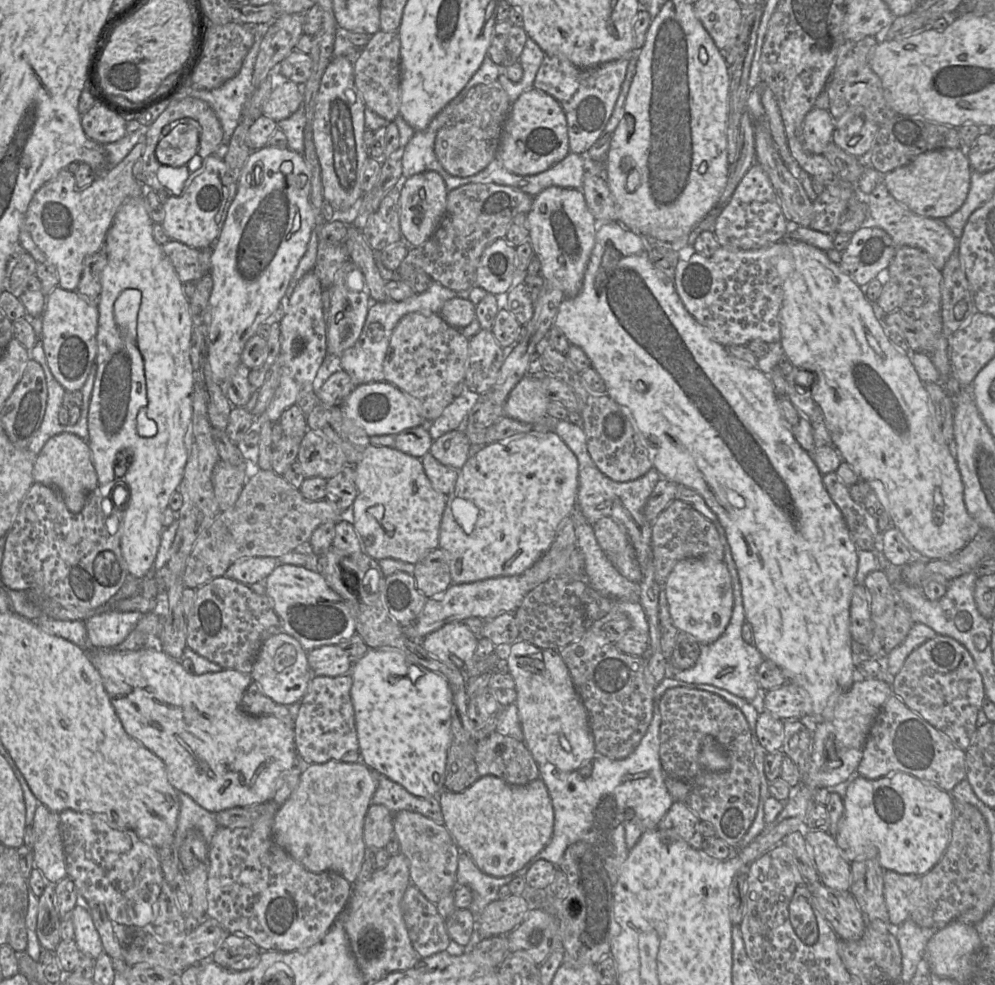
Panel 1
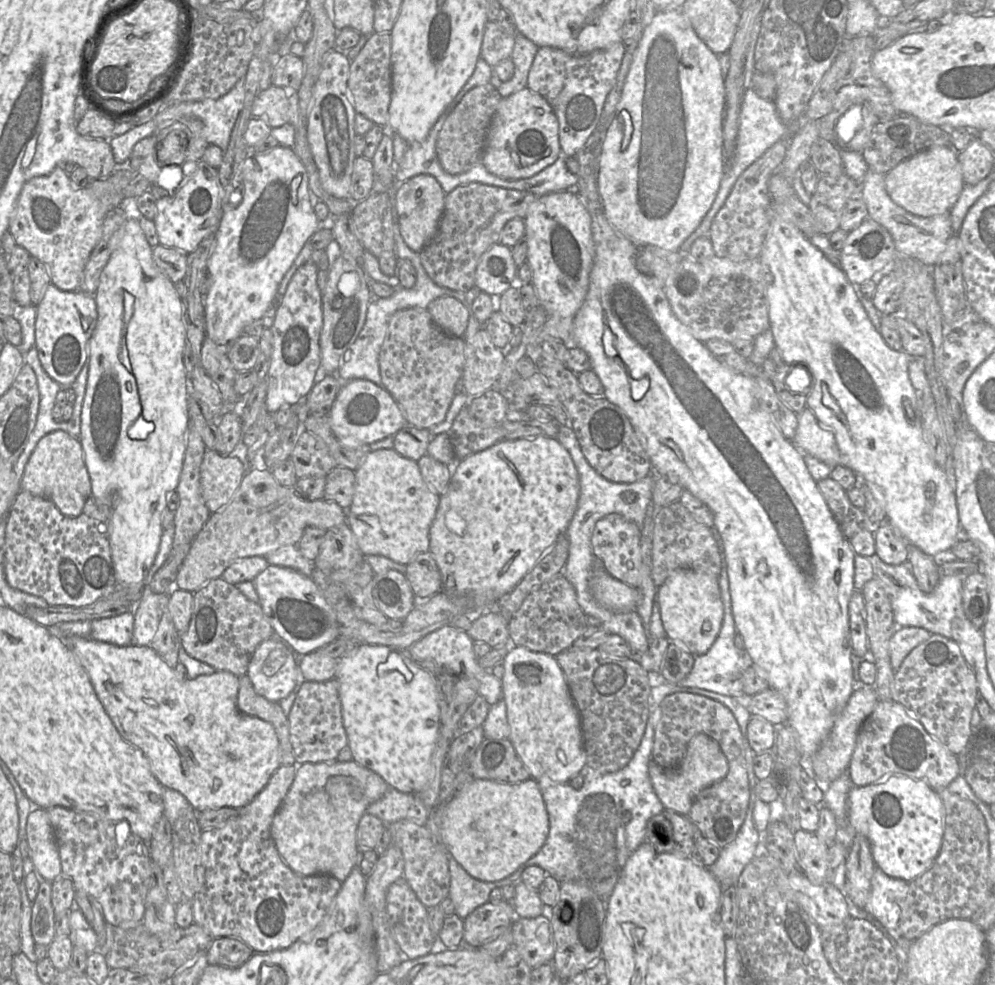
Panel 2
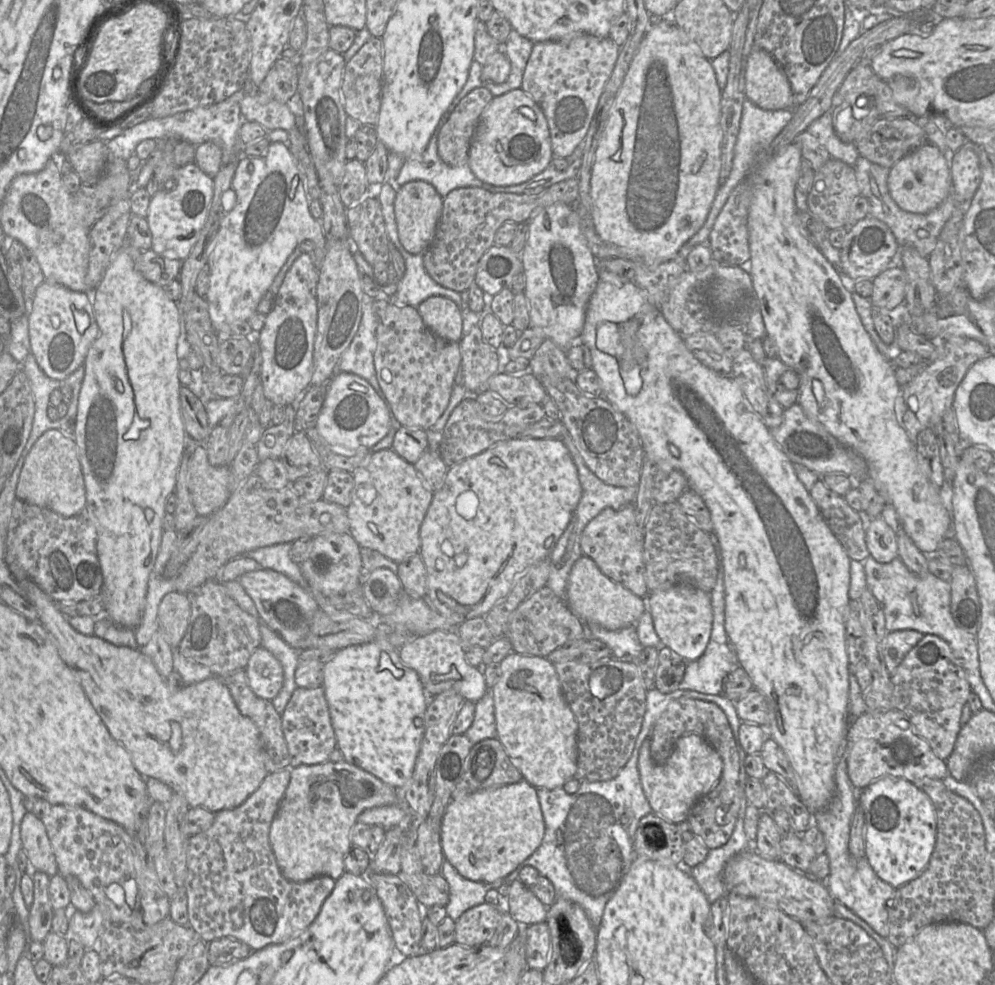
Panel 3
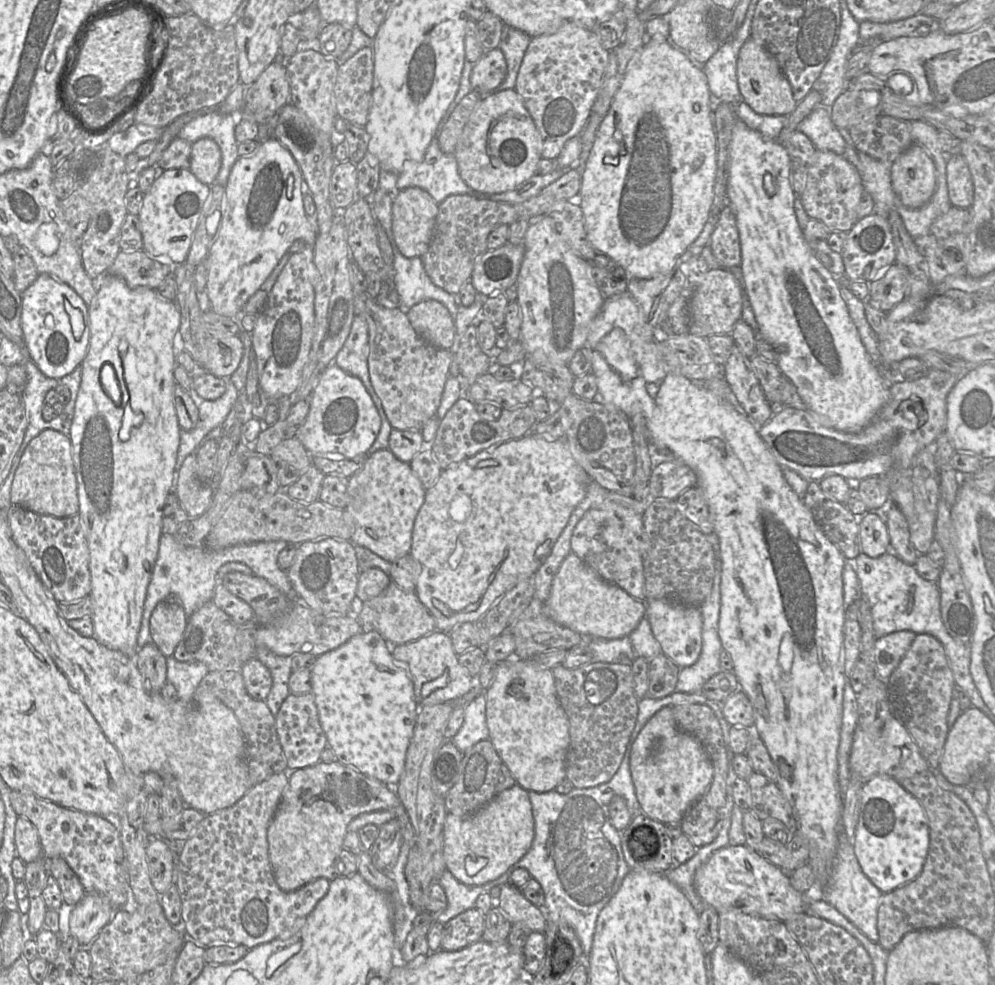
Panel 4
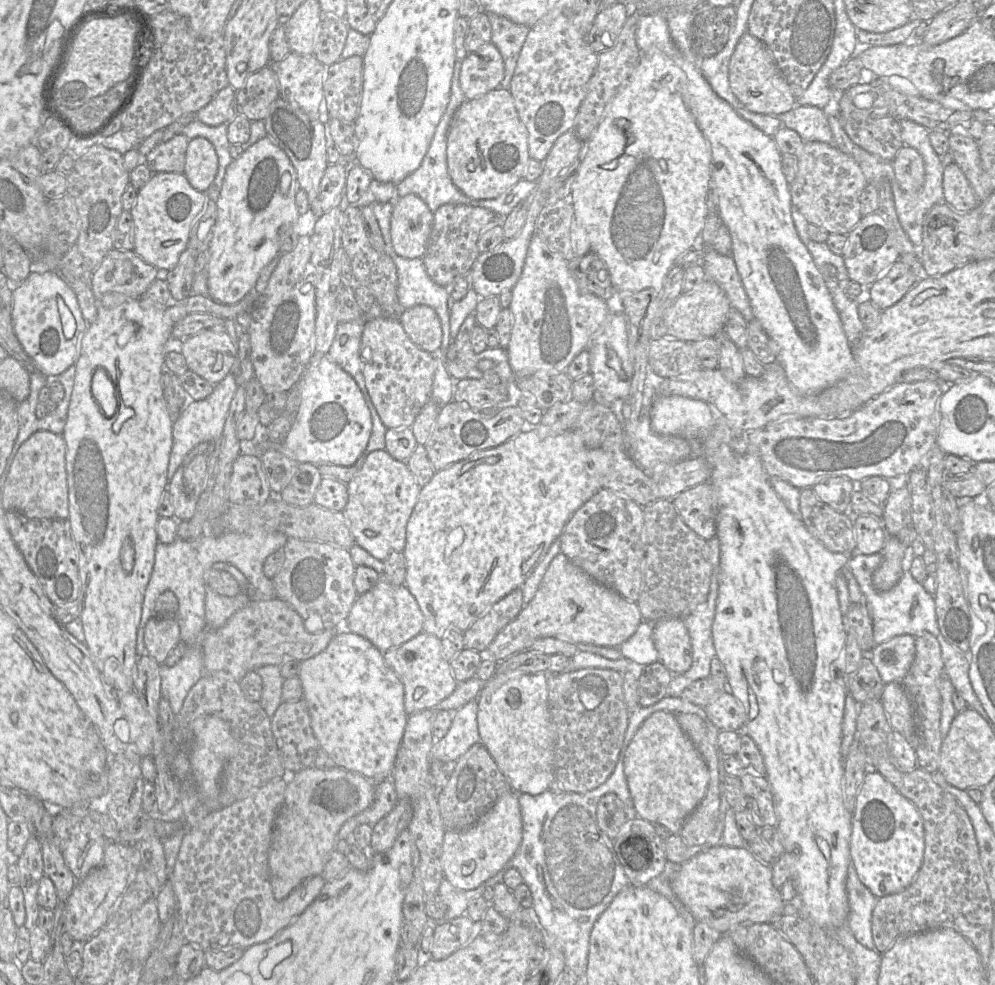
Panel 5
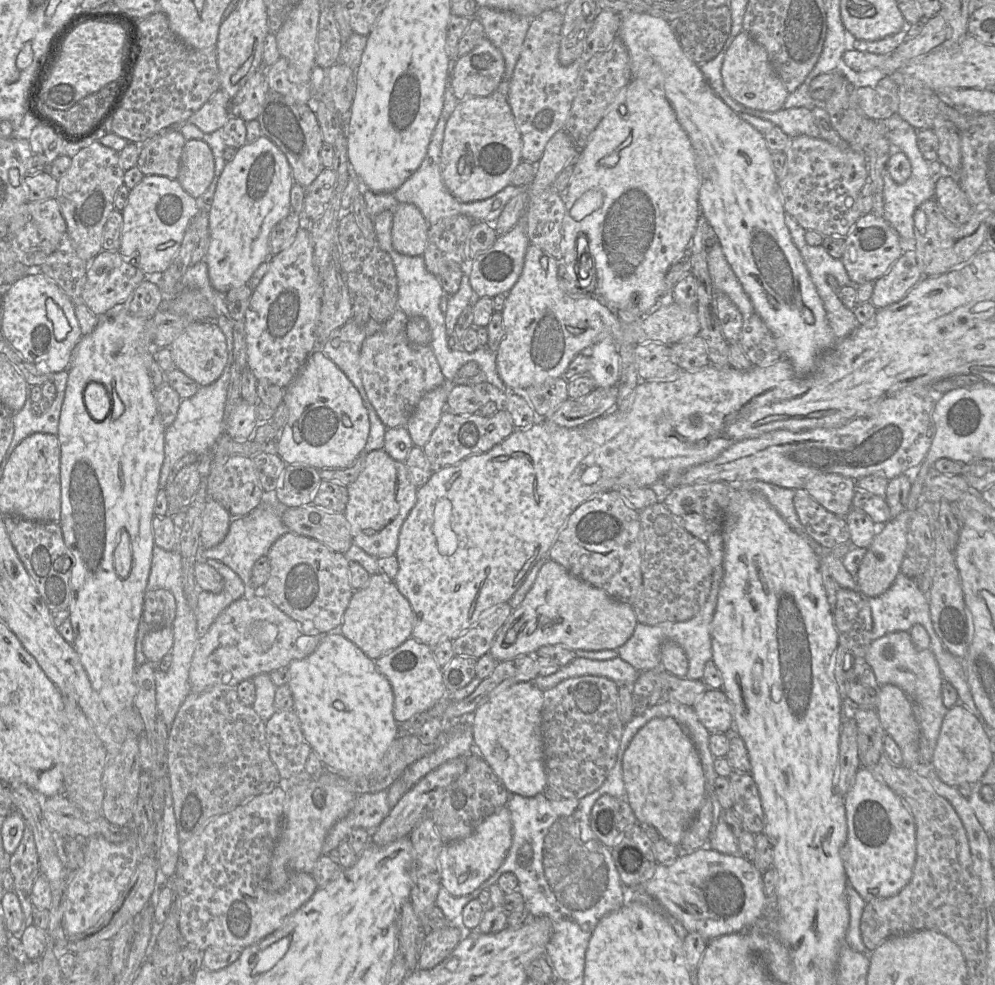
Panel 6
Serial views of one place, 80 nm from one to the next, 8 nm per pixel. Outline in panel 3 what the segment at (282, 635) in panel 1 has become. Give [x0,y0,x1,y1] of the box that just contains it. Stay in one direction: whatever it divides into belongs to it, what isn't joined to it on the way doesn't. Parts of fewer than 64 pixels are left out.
[245,647,284,700]

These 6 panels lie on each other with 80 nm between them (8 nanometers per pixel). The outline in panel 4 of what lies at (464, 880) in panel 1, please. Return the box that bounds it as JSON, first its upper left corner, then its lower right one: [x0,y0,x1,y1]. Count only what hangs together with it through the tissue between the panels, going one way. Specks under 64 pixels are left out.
[435,869,499,924]

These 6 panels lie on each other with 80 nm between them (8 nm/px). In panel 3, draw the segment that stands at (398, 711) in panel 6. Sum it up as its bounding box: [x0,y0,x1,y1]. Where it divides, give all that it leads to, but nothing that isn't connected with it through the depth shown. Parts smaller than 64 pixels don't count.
[399,630,489,705]

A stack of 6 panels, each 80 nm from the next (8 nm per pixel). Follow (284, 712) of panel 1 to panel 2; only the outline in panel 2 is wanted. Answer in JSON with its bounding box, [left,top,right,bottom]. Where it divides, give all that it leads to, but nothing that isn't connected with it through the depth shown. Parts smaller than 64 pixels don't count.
[237,674,296,766]

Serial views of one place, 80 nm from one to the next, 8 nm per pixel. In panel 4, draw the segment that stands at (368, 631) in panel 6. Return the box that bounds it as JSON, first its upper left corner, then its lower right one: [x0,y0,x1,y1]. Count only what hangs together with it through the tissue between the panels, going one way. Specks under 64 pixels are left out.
[353,582,436,646]

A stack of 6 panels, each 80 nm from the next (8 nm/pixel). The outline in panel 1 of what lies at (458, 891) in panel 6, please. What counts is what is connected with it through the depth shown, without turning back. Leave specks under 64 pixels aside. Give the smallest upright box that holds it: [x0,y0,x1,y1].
[439,775,554,877]

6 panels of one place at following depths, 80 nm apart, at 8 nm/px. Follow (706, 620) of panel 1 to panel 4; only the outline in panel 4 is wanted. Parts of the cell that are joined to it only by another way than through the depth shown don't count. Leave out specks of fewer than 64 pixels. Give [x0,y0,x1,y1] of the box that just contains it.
[646,599,703,668]

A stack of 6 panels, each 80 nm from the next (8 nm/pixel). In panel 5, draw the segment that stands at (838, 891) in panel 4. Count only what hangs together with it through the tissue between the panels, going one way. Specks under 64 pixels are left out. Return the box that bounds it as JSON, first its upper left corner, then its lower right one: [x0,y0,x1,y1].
[846,863,878,950]

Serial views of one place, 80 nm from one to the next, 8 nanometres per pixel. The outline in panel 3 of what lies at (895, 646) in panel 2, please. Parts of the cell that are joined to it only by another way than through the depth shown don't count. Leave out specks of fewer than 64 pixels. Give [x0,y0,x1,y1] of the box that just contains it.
[882,630,923,674]

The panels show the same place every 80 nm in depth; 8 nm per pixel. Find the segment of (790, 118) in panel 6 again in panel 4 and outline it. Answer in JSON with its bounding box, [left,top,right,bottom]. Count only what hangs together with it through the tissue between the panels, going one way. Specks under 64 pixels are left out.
[797,106,847,155]

